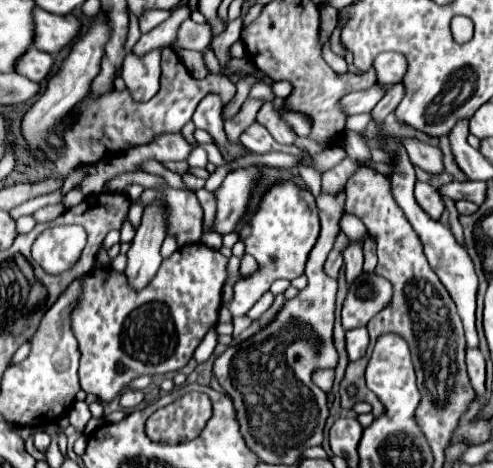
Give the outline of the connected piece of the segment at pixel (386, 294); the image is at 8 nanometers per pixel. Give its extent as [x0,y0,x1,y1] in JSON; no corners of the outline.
[342,273,392,329]

